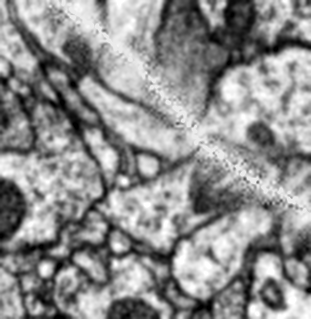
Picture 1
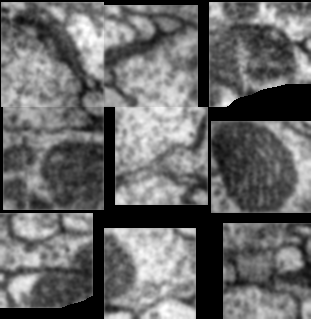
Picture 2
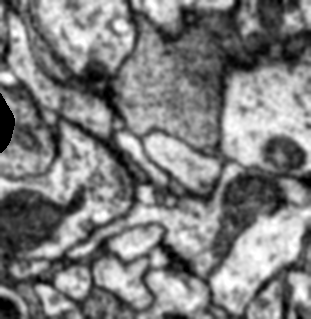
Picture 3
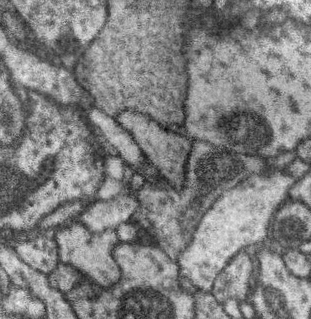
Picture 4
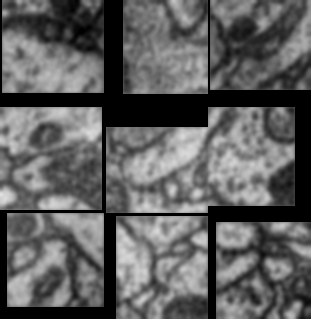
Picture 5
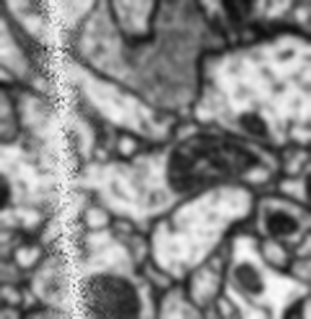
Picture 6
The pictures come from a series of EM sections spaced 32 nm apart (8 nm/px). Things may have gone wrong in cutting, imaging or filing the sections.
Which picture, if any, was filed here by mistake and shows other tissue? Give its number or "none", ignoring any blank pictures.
2

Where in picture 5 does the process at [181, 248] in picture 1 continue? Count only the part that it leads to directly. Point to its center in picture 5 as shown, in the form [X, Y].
[98, 228]

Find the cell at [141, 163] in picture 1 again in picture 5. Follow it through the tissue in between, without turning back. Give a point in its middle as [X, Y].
[170, 187]

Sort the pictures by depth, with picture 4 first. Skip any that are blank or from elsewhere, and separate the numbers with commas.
4, 3, 5, 6, 1

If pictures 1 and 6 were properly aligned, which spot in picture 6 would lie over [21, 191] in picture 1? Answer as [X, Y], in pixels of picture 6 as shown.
[2, 179]

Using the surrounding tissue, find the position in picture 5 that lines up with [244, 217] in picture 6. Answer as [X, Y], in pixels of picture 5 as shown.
[57, 220]

